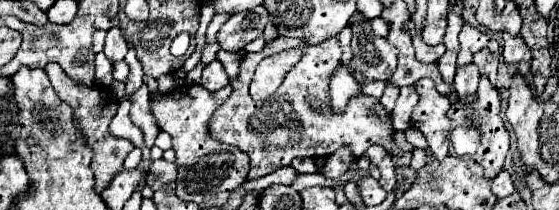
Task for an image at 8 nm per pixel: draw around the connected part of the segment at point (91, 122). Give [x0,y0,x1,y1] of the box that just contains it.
[45,63,133,193]

